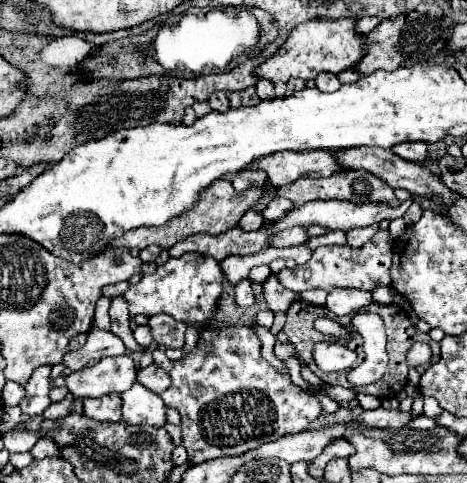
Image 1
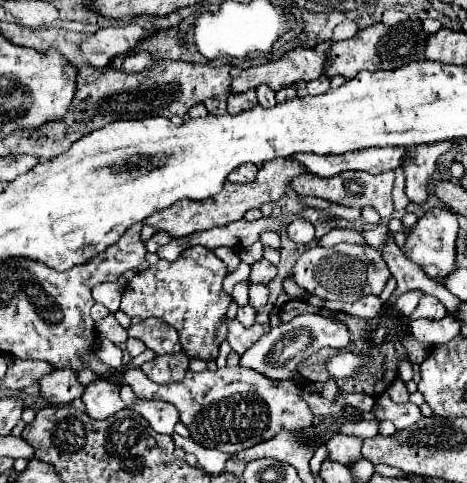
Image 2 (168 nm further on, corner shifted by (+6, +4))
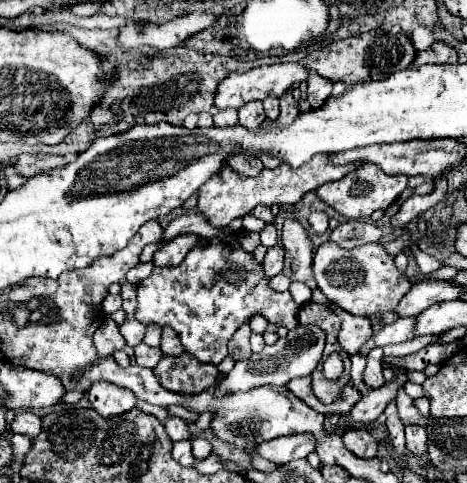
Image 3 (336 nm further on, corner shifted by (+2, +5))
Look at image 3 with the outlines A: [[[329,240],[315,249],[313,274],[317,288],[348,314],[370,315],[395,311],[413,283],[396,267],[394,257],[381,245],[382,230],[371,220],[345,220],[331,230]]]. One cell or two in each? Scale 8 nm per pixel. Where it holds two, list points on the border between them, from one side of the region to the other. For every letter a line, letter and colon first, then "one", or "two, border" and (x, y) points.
A: two, border (329, 240), (344, 248), (380, 242)

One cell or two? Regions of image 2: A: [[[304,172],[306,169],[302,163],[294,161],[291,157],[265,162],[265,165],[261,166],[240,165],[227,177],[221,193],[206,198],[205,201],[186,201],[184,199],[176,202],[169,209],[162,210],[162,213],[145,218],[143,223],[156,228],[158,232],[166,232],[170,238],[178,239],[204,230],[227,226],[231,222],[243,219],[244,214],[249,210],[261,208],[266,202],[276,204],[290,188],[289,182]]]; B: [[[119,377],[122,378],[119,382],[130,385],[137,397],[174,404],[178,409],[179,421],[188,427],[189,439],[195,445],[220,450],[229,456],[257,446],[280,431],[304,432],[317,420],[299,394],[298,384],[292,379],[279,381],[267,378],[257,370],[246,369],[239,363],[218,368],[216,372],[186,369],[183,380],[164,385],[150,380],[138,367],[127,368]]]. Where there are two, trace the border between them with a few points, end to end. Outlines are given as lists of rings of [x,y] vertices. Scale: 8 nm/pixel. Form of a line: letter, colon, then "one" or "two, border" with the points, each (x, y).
A: two, border (260, 166), (255, 177), (250, 181), (245, 183), (227, 181)
B: one

